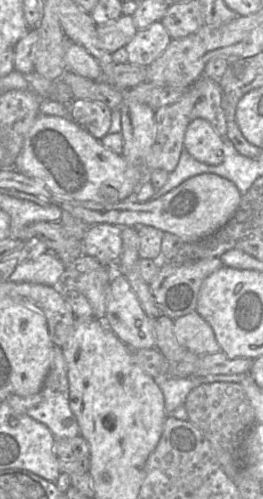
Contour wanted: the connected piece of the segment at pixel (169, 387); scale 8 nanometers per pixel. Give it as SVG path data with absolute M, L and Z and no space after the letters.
M174 377L155 380L163 392L165 410L168 416L188 421L187 412L183 407L184 401L188 393L202 382L198 379Z

